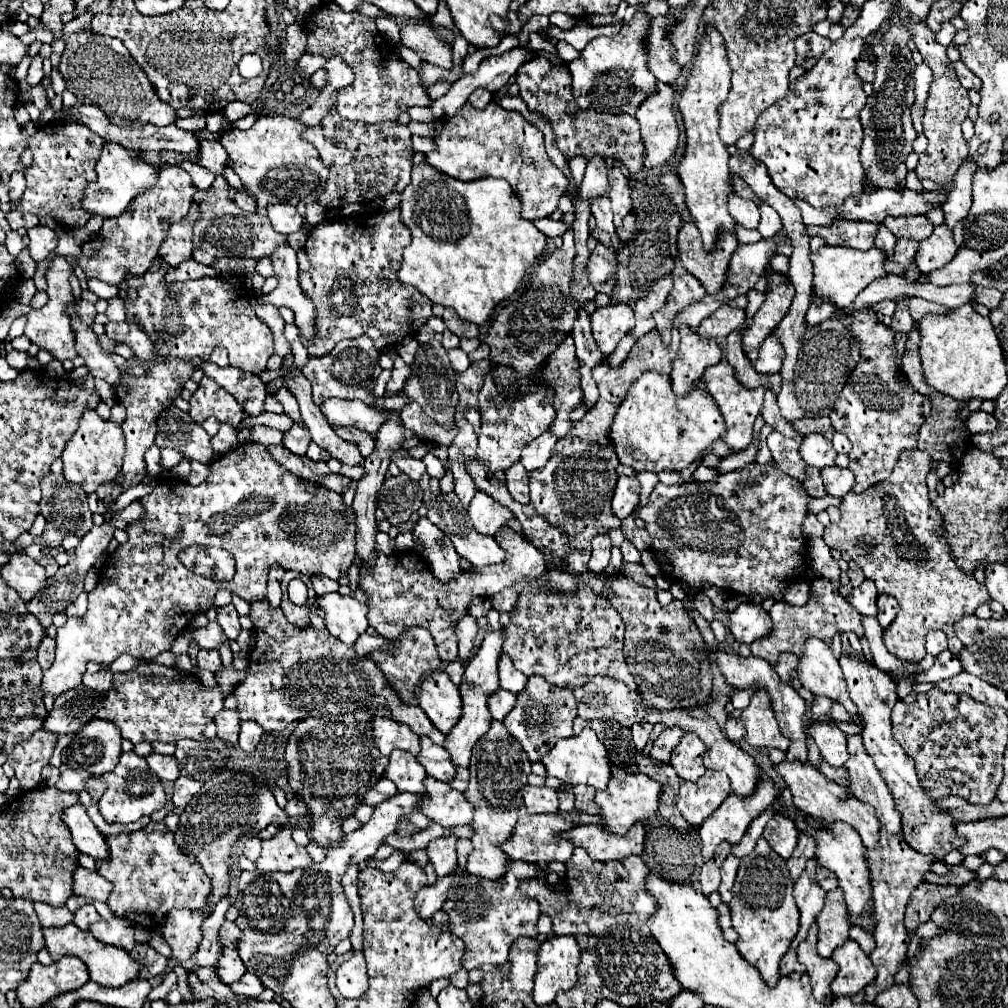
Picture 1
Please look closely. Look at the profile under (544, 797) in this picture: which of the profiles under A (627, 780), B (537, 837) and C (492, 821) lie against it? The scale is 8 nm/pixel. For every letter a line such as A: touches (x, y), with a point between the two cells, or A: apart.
A: apart
B: touches (539, 813)
C: touches (522, 795)

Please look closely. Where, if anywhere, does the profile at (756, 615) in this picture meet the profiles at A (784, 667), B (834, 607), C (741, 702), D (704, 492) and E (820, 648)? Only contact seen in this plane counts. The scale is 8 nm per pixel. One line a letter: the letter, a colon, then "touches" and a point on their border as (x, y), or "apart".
A: apart
B: touches (770, 628)
C: apart
D: touches (755, 603)
E: apart

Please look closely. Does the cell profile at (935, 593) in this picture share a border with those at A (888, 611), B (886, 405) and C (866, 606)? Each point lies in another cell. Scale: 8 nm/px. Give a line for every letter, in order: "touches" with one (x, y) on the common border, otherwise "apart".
A: touches (898, 607)
B: touches (897, 459)
C: touches (874, 583)

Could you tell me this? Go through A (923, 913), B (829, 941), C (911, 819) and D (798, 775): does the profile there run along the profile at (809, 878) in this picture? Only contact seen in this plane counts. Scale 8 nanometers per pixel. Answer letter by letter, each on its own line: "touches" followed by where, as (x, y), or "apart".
A: apart
B: touches (822, 906)
C: apart
D: apart

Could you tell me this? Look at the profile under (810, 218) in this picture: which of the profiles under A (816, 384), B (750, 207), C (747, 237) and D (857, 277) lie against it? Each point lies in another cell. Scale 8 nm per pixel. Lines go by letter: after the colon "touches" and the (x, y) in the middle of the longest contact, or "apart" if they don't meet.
A: touches (799, 210)
B: apart
C: apart
D: apart

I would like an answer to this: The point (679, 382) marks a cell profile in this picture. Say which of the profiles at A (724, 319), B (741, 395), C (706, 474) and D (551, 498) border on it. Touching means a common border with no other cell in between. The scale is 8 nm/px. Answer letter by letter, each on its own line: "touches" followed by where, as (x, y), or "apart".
A: touches (702, 336)
B: touches (709, 367)
C: apart
D: touches (671, 364)

